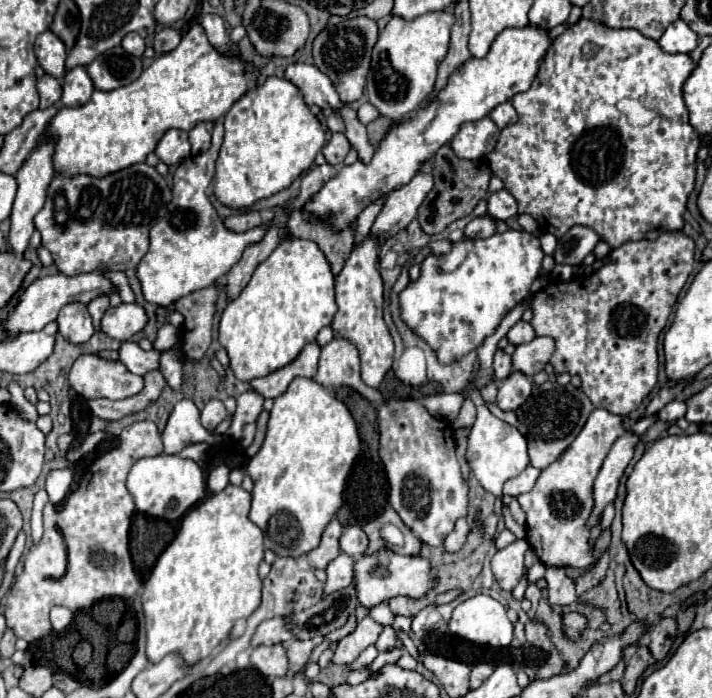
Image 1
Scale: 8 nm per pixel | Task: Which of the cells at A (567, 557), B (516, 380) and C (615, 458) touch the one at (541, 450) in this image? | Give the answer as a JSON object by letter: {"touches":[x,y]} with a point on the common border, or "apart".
{"A":{"touches":[571,441]},"B":{"touches":[518,406]},"C":"apart"}

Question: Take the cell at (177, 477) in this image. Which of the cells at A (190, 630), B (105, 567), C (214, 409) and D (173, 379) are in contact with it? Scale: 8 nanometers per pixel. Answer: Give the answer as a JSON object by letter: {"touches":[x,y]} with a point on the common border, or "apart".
{"A":{"touches":[192,507]},"B":{"touches":[128,474]},"C":"apart","D":"apart"}

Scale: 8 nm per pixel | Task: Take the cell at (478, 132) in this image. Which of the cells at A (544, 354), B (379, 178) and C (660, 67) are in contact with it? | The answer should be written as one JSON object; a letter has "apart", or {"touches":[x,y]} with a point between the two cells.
{"A":"apart","B":{"touches":[465,123]},"C":{"touches":[495,144]}}

